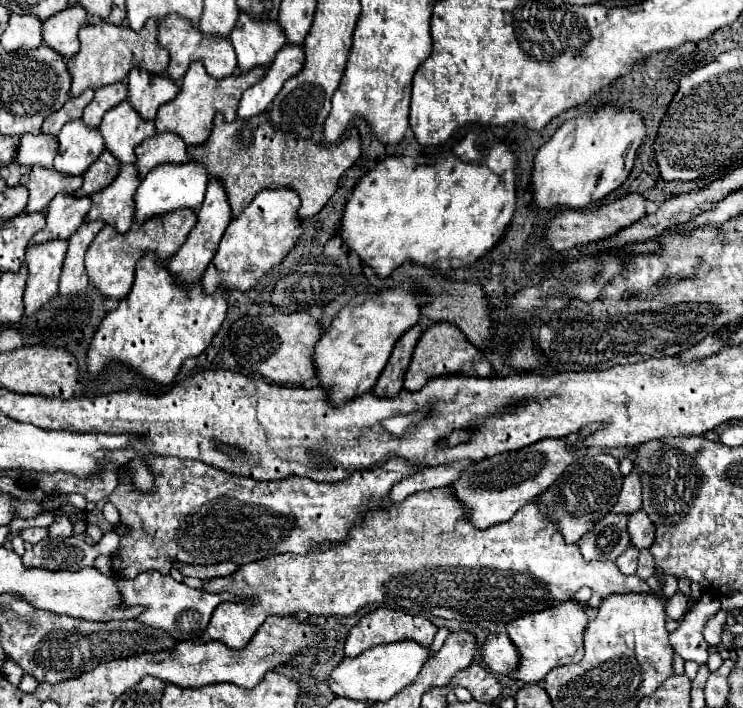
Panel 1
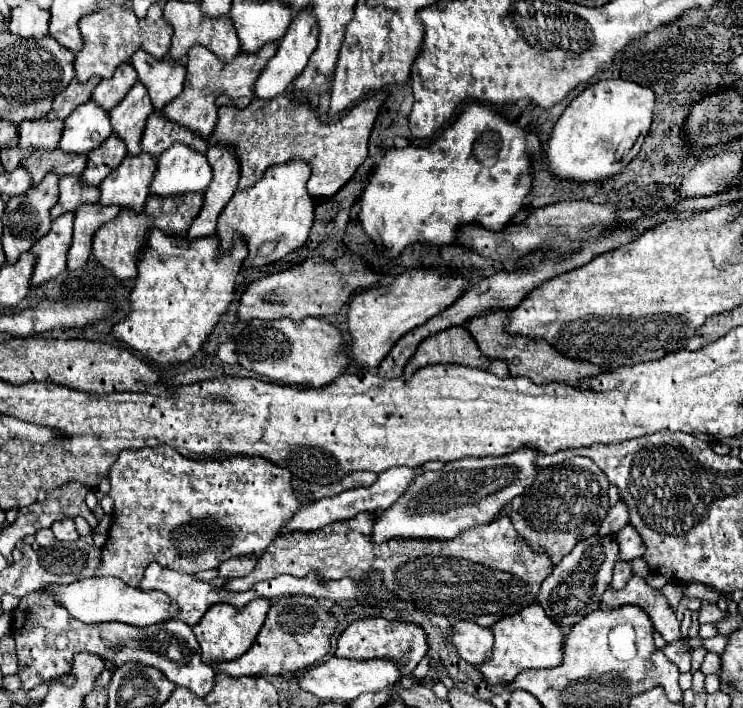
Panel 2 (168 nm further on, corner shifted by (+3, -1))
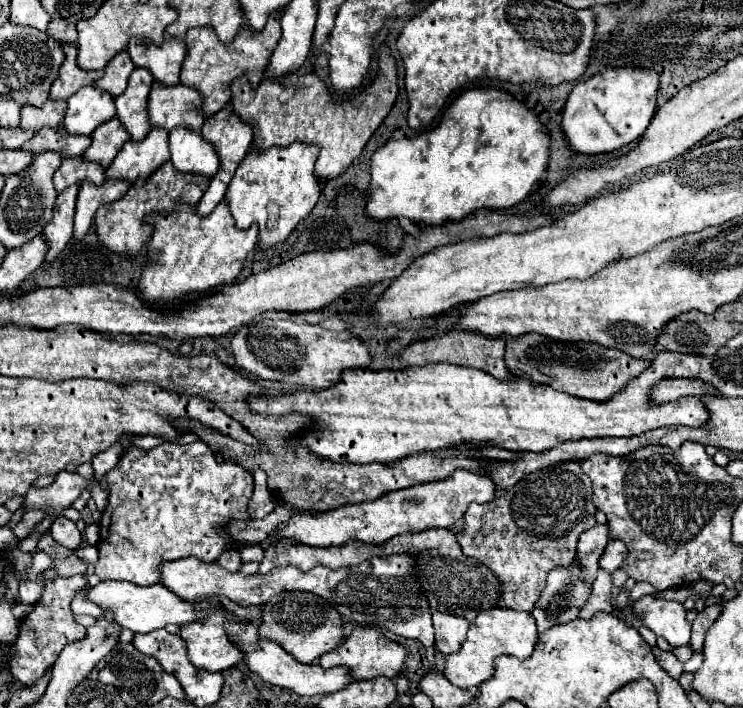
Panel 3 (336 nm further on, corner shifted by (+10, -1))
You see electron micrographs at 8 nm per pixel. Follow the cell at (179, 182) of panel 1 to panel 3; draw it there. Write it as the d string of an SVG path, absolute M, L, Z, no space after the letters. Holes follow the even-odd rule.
M176 127L170 131L170 161L182 173L202 173L212 177L218 171L218 153L196 131Z

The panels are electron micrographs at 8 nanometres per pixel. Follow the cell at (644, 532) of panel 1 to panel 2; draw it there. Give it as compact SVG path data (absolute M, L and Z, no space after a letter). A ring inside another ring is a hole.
M629 523L617 533L619 541L619 559L633 561L637 557L643 557L645 543L641 543L641 535L637 535L637 529L633 529Z

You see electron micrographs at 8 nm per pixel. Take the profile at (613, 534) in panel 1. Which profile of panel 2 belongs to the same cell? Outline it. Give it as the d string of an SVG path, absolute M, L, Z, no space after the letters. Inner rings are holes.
M593 535L577 543L573 551L561 559L555 571L541 585L537 601L541 603L545 613L557 623L561 623L563 629L569 629L581 617L599 609L599 597L611 581L617 555L619 555L619 543L613 535Z

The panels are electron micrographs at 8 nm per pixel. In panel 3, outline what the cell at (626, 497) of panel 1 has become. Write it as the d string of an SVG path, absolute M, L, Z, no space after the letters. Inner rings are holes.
M596 525L580 535L576 563L582 563L582 571L586 571L586 579L594 583L594 575L598 571L598 559L608 543L608 525Z

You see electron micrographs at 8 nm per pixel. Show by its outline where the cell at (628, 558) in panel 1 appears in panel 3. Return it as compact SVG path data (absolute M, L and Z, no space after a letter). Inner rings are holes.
M604 569L598 571L598 577L594 581L594 591L590 593L590 599L586 601L586 607L582 607L580 619L592 619L596 613L614 613L612 607L612 579L610 573Z

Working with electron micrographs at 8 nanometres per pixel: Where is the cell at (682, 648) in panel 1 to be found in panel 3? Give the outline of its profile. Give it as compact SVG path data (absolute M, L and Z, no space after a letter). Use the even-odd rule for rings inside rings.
M652 647L652 653L654 653L658 665L660 665L660 667L670 675L670 677L680 679L680 675L682 675L682 663L680 663L680 661L670 653L670 651L660 651L660 649Z

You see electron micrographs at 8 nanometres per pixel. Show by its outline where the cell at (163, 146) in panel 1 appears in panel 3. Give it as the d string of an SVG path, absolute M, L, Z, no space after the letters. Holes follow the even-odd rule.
M154 83L148 101L150 123L152 127L162 127L166 131L172 131L178 125L200 131L204 119L196 111L198 103L200 99L194 87L186 87L182 83L174 87L160 87L160 83Z

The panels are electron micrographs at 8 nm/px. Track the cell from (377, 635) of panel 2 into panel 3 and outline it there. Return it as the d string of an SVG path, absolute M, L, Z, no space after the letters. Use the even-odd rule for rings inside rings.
M356 627L352 631L352 635L338 649L322 655L318 663L326 669L336 667L336 665L344 665L344 667L348 667L354 681L368 681L368 679L374 679L374 677L380 677L380 675L388 677L388 679L396 677L400 673L406 657L408 657L408 651L402 645L398 645L390 639L384 639L384 635L378 633L376 629Z

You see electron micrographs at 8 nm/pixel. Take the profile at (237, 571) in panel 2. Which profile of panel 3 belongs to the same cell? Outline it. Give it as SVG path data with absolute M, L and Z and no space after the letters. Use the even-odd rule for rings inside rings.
M250 543L250 545L244 545L244 547L240 549L240 555L242 555L242 561L244 561L244 563L250 563L250 561L262 561L264 551L262 551L260 545Z

